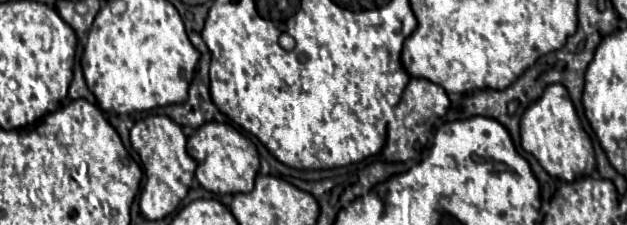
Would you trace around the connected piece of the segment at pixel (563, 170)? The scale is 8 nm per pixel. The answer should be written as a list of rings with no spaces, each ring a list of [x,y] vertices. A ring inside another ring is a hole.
[[[560,83],[548,85],[542,97],[524,111],[520,121],[520,137],[522,137],[522,149],[532,153],[538,159],[538,163],[558,179],[572,181],[594,173],[596,159],[592,141],[576,115],[576,109],[572,105],[566,87]]]

